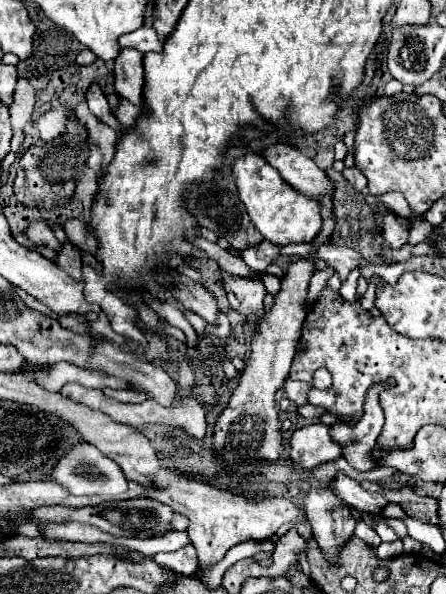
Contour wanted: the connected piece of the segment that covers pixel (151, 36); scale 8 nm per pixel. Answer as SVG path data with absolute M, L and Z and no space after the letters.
M139 28L131 34L125 34L119 38L119 44L121 48L135 48L139 50L141 54L147 54L147 52L163 52L163 44L157 36L157 32L153 28Z

